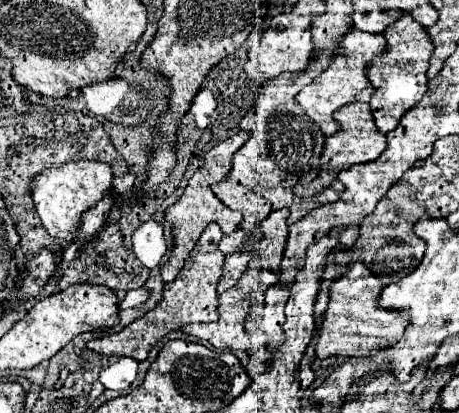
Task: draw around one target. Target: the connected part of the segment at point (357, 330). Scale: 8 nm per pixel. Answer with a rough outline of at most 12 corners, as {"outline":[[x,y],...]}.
{"outline":[[356,261],[332,283],[318,359],[366,357],[410,317],[378,305],[384,285]]}

